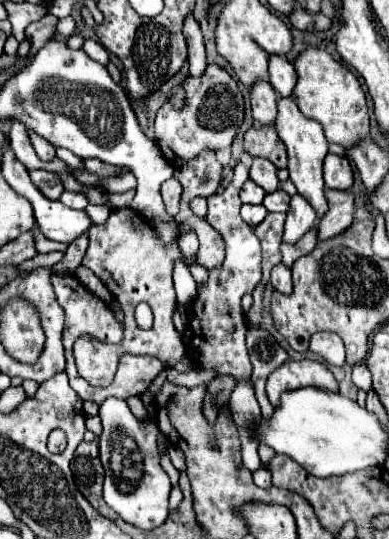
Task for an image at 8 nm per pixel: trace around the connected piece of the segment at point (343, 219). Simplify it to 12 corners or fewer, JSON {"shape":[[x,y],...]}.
{"shape":[[325,189],[329,211],[319,219],[319,239],[349,229],[351,191]]}

